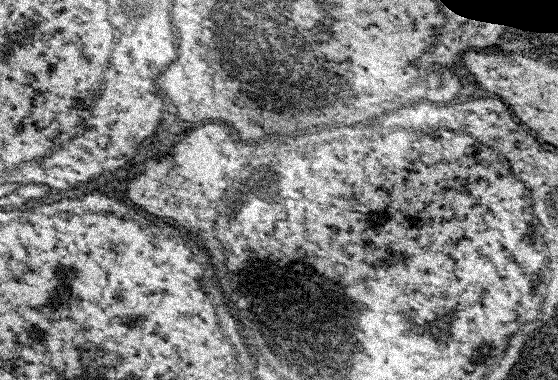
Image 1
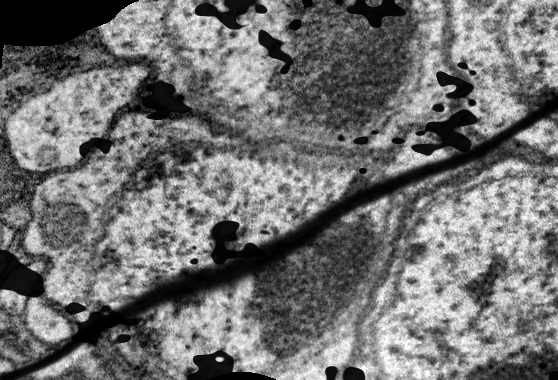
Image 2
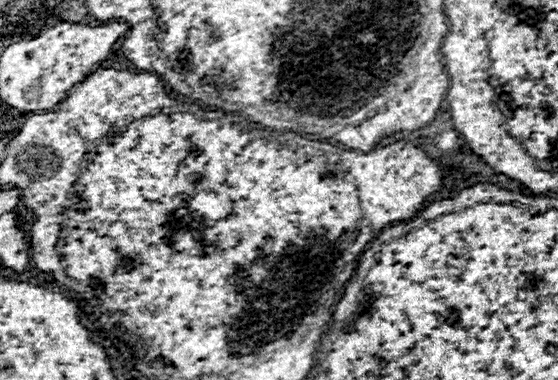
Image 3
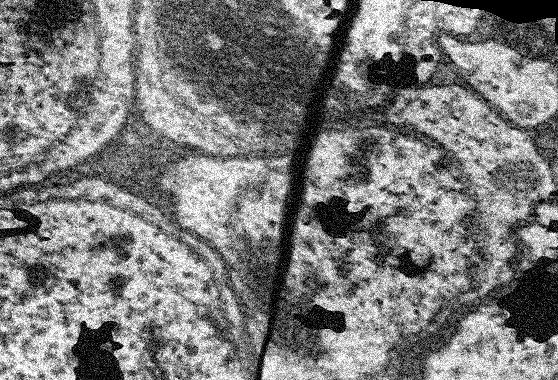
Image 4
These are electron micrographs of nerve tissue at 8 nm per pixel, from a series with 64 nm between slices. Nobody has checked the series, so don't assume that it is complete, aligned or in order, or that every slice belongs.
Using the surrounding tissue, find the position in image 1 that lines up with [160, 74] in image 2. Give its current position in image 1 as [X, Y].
[458, 66]

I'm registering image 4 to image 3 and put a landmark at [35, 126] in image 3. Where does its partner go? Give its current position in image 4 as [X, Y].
[524, 143]

